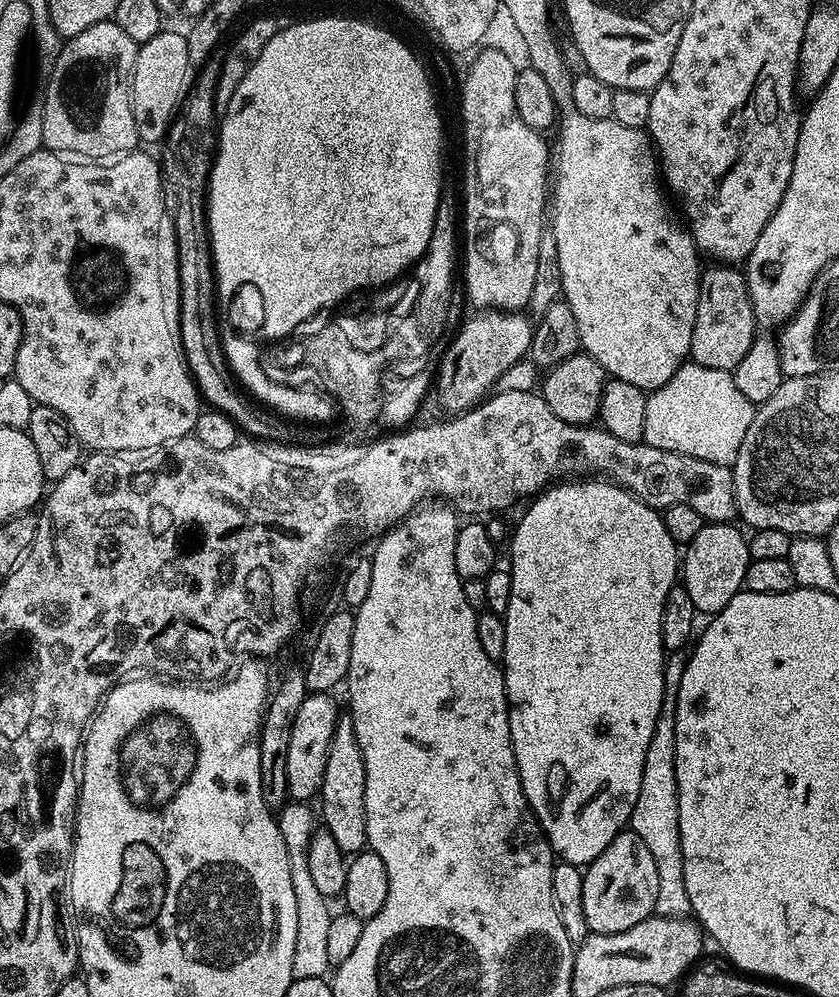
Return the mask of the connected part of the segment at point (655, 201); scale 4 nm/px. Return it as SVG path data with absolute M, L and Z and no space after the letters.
M568 110L568 113L561 115L558 120L558 133L560 132L560 145L554 148L554 183L550 188L550 230L558 242L558 266L562 270L562 298L570 306L570 310L574 310L574 322L578 322L578 334L580 335L581 349L587 355L593 356L600 363L609 377L621 380L622 382L630 382L634 386L645 390L655 390L663 386L666 382L670 382L673 374L679 370L690 356L690 338L694 338L694 314L698 314L698 298L700 297L700 274L702 271L701 253L698 251L696 244L692 241L692 233L688 231L683 223L676 221L676 216L672 213L672 208L668 205L669 197L666 195L665 185L662 183L662 173L658 167L658 156L654 151L654 145L647 131L639 128L631 128L630 126L622 126L617 120L611 118L599 120L598 118L588 118L586 114L575 110Z

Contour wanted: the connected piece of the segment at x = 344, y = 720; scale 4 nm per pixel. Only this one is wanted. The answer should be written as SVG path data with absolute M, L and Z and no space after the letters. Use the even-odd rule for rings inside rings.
M341 715L336 722L334 738L330 742L330 750L326 758L326 774L322 778L322 786L318 793L320 800L319 815L323 827L334 837L334 842L345 854L365 851L368 843L366 834L366 766L362 758L362 750L356 741L351 715Z

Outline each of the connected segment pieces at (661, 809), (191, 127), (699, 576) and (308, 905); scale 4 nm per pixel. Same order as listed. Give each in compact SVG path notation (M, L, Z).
M683 651L668 652L664 662L664 694L662 710L654 726L654 738L646 750L646 762L642 770L642 790L638 790L638 802L632 811L631 831L646 842L646 850L654 858L658 870L658 898L656 912L661 916L687 917L692 911L690 894L686 894L686 874L682 866L682 846L678 830L678 782L674 774L674 710L682 670L686 663Z
M216 47L208 61L200 67L191 81L188 93L180 103L180 109L168 127L168 135L163 141L164 156L162 155L162 175L167 199L170 201L170 219L176 231L176 245L178 246L178 282L180 283L180 341L184 347L184 357L188 369L192 372L192 379L200 389L201 397L211 407L232 408L240 420L248 420L252 424L249 437L254 438L257 432L268 432L264 424L256 424L240 404L236 404L236 396L220 384L220 376L216 376L216 368L212 368L212 360L208 360L208 352L212 352L212 325L218 322L218 293L216 291L216 273L212 262L212 242L208 234L208 218L206 215L206 193L208 191L208 175L212 173L214 153L218 147L218 109L216 107L216 83L222 70L225 49Z
M705 523L698 534L686 545L682 552L682 583L686 594L694 601L697 613L715 614L730 602L744 588L744 579L748 569L747 535L736 529L735 523L726 524Z
M288 802L279 809L278 823L282 830L282 838L286 842L286 850L290 854L290 870L294 878L294 898L298 901L298 942L294 942L295 978L314 978L324 976L330 965L326 958L326 937L330 930L333 913L328 912L329 901L314 887L314 878L308 869L308 843L312 841L312 833L318 824L315 811L308 809L304 802Z

